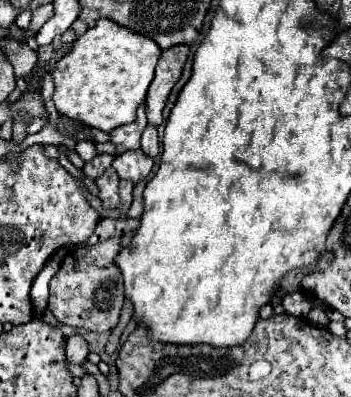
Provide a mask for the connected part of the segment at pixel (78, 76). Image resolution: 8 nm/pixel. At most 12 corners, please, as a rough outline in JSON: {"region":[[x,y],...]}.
{"region":[[104,18],[54,66],[62,116],[136,120],[160,46]]}

